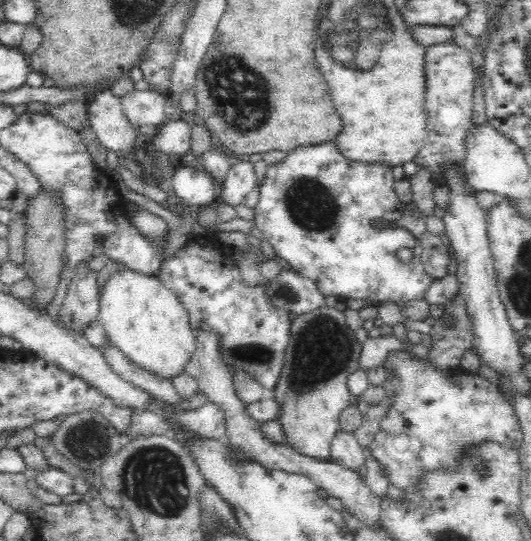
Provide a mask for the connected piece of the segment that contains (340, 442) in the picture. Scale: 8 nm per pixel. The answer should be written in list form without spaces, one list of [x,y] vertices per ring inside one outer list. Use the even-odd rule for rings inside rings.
[[[339,430],[330,444],[330,459],[342,467],[356,471],[363,464],[363,448],[352,432]]]

